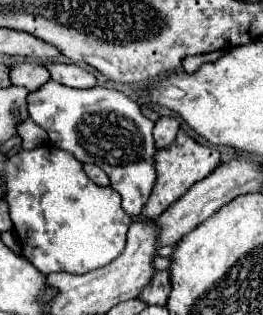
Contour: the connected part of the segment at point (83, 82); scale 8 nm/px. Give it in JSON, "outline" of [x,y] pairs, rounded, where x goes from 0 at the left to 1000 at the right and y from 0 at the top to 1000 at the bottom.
{"outline":[[[179,203],[179,222],[194,235],[194,254],[240,267],[240,273],[262,273],[262,279],[354,279],[369,273],[369,248],[293,210],[293,203]]]}

